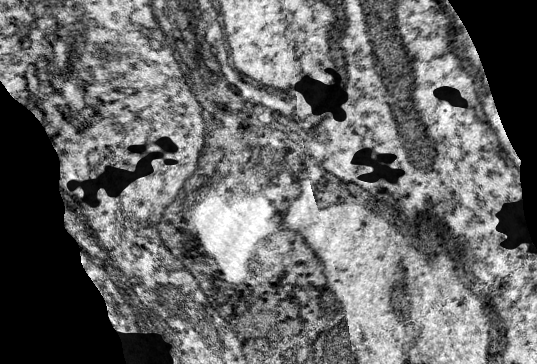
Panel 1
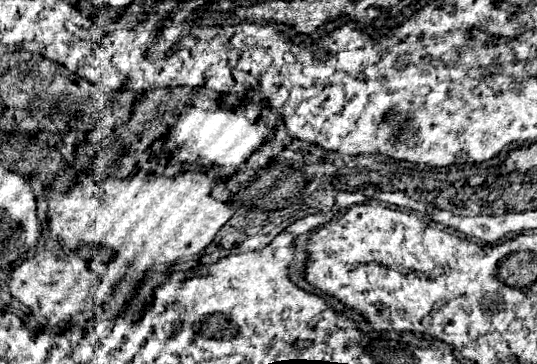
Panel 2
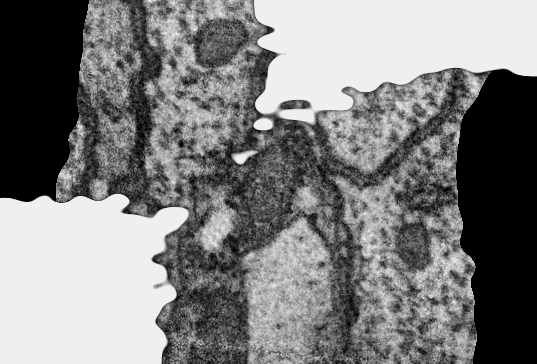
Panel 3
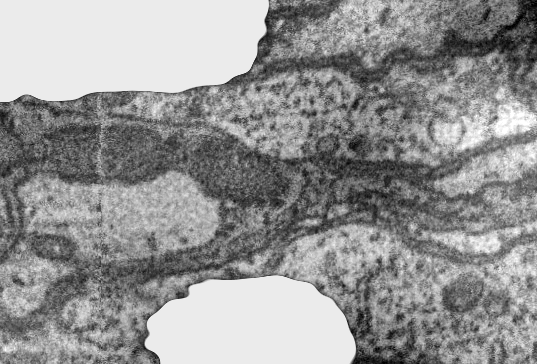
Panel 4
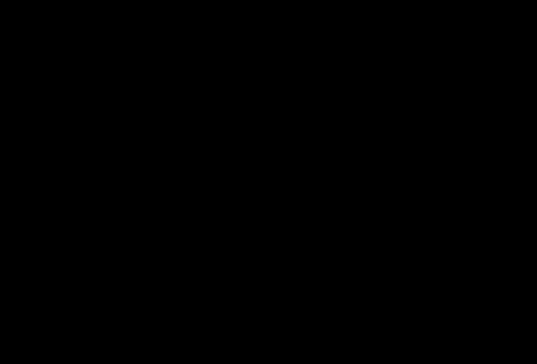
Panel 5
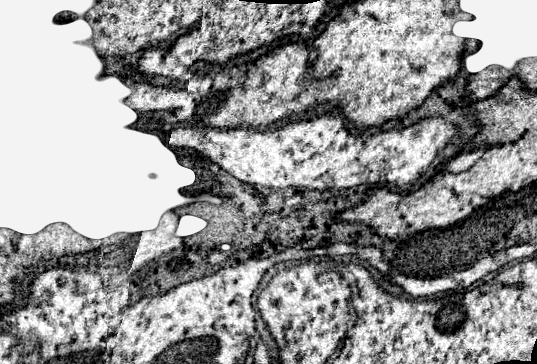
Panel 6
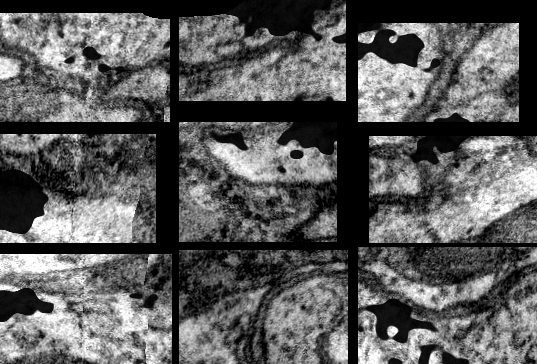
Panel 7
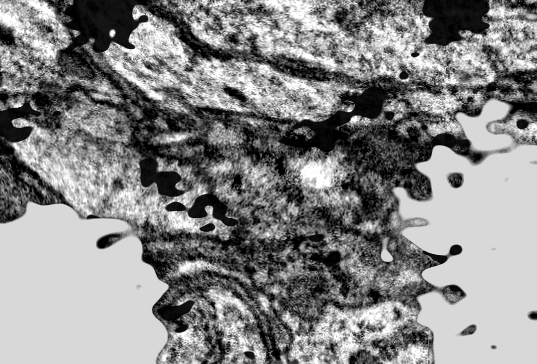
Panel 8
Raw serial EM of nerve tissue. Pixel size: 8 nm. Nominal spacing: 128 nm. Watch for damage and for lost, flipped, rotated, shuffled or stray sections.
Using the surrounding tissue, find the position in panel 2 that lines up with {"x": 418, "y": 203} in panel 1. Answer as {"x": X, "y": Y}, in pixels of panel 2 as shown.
{"x": 187, "y": 298}

